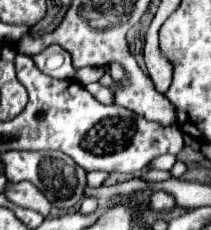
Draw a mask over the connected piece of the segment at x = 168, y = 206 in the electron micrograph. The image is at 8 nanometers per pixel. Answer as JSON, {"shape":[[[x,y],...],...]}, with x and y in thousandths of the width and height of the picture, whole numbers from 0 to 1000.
{"shape":[[[730,830],[720,839],[720,865],[711,865],[711,900],[730,909],[730,917],[749,917],[749,926],[796,926],[796,917],[815,917],[825,909],[825,857],[815,848],[796,848],[796,839],[777,839],[777,830]]]}

